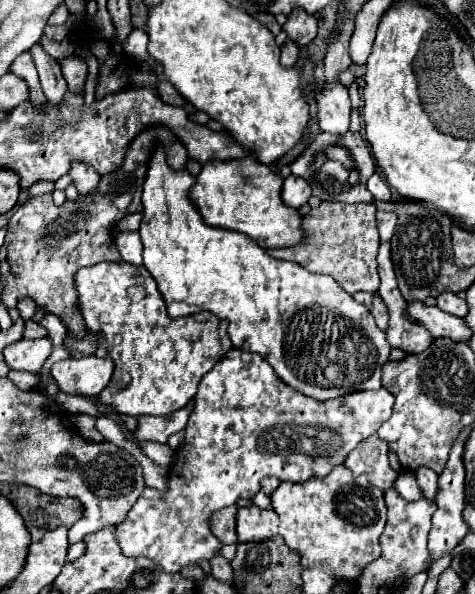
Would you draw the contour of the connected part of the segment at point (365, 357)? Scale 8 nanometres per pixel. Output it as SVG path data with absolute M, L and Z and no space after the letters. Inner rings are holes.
M162 149L154 153L142 193L144 221L140 225L140 237L144 243L144 267L154 277L168 315L176 319L208 309L218 317L228 319L232 347L260 353L280 381L318 401L336 399L364 389L380 389L382 365L388 361L390 345L386 333L372 321L368 307L356 303L336 281L332 281L332 277L316 275L296 263L268 257L266 251L246 235L208 227L188 199L192 183L194 177L186 169L172 171L168 167Z

